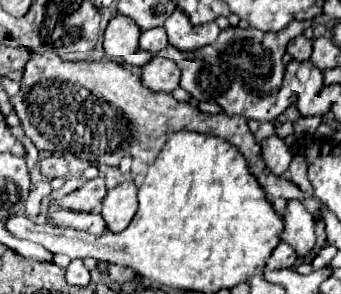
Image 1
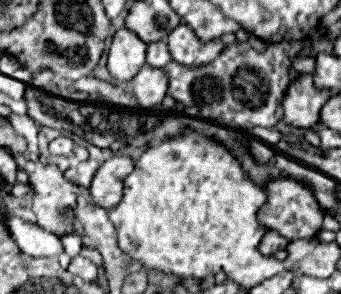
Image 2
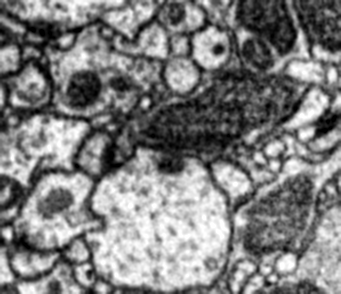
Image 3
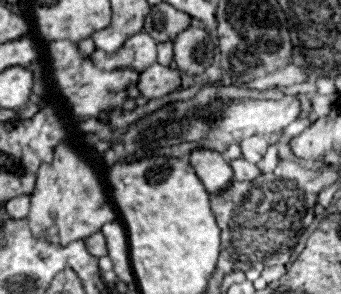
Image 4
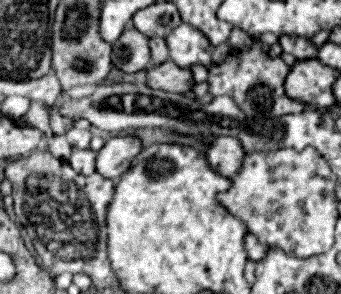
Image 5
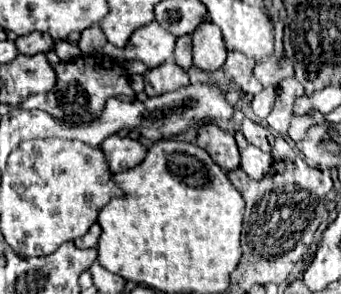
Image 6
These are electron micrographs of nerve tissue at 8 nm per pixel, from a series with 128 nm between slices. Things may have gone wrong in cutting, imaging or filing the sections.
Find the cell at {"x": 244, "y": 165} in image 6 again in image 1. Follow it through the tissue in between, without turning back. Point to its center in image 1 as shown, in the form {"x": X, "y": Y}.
{"x": 86, "y": 200}

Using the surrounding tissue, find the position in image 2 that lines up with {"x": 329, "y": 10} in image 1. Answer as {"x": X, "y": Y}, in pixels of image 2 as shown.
{"x": 333, "y": 25}

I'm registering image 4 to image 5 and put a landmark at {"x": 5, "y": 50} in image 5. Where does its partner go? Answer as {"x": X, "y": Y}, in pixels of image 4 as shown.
{"x": 332, "y": 54}

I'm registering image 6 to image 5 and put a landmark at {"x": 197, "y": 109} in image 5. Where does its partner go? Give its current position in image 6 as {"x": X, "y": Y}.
{"x": 146, "y": 108}

